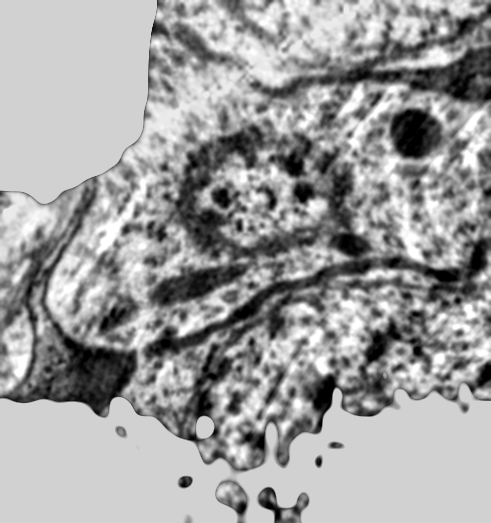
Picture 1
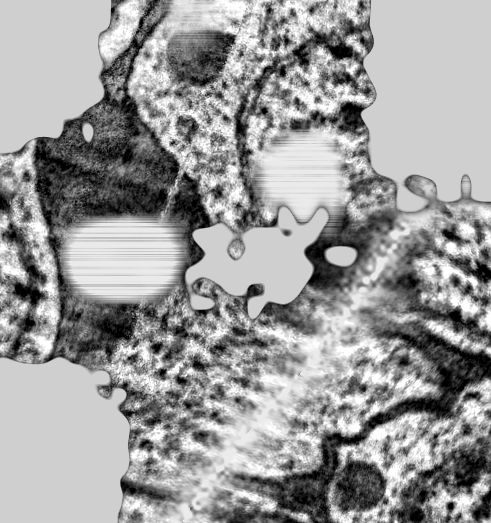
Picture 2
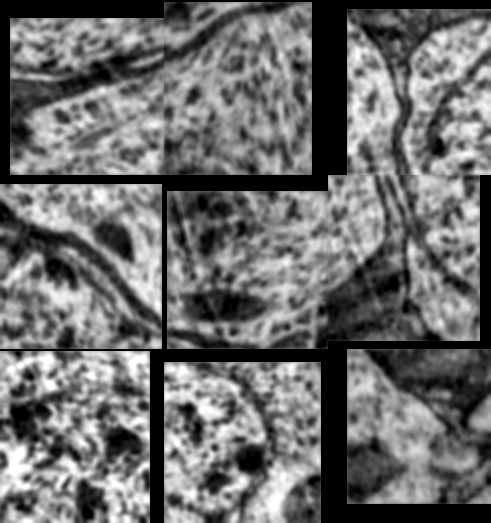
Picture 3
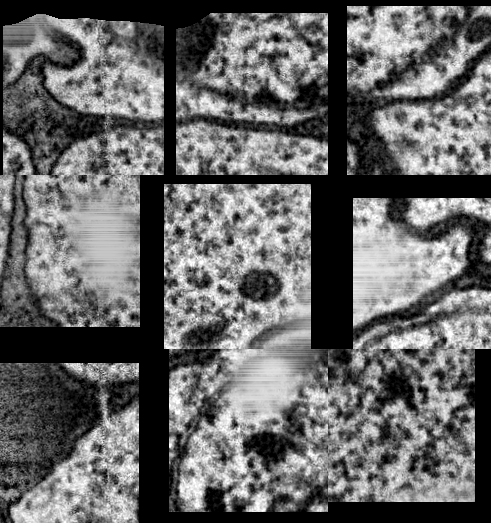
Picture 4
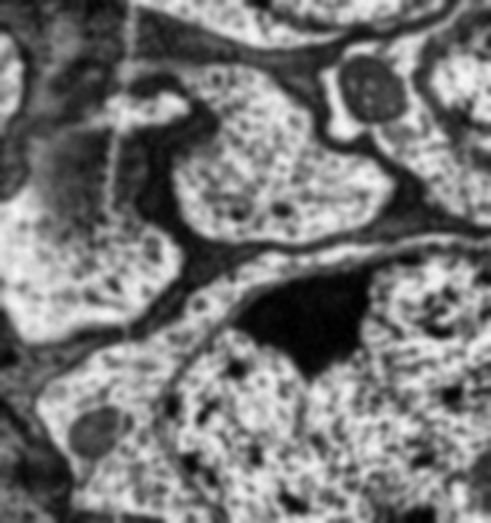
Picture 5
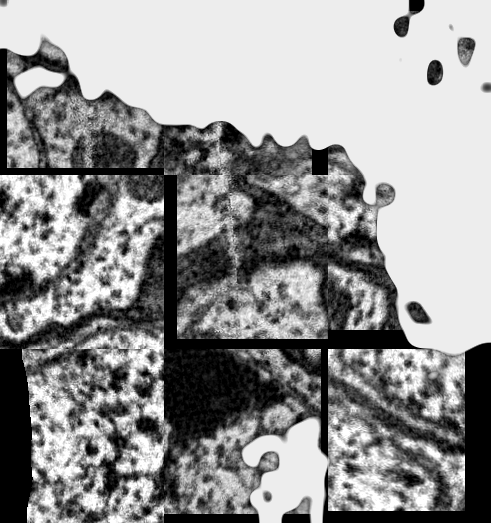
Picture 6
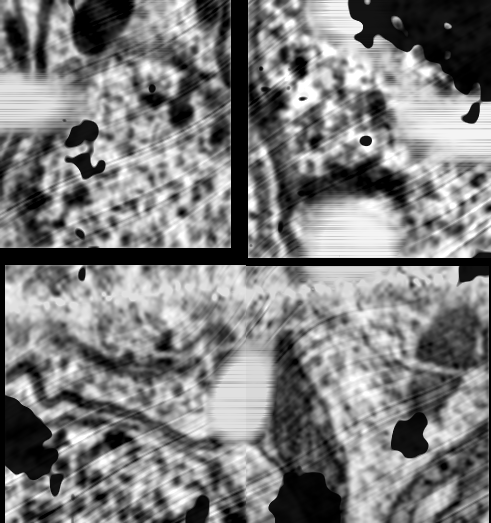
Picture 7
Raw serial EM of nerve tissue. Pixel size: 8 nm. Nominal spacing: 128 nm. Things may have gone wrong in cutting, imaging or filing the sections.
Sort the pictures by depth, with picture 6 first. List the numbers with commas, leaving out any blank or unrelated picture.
6, 5, 2, 4, 3, 1, 7

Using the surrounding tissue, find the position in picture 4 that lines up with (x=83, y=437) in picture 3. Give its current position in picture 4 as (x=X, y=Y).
(x=342, y=474)

